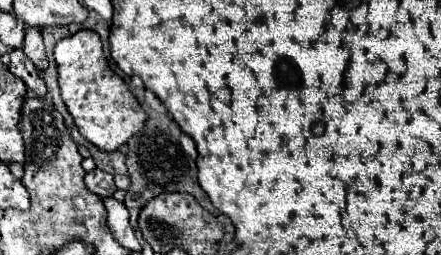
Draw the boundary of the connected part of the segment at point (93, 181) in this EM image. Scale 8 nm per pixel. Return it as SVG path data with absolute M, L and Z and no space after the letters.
M94 168L92 172L86 174L84 178L86 182L86 188L94 194L98 194L100 198L106 198L106 196L112 196L116 192L116 186L114 186L114 176L112 174L106 174L98 168Z

